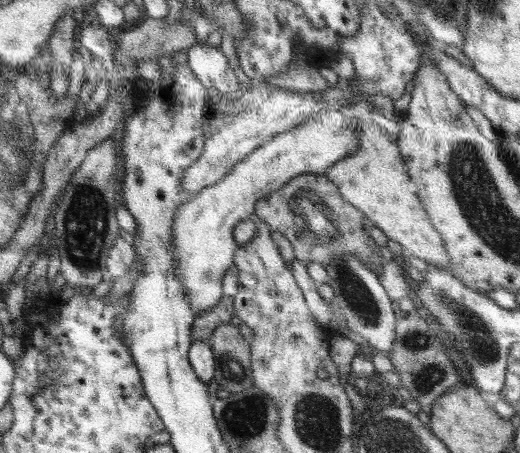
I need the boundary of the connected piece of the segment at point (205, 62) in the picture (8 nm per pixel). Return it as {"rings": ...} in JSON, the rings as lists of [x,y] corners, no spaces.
{"rings":[[[196,43],[185,50],[187,66],[206,89],[213,89],[219,95],[239,93],[239,83],[234,70],[219,46]]]}

